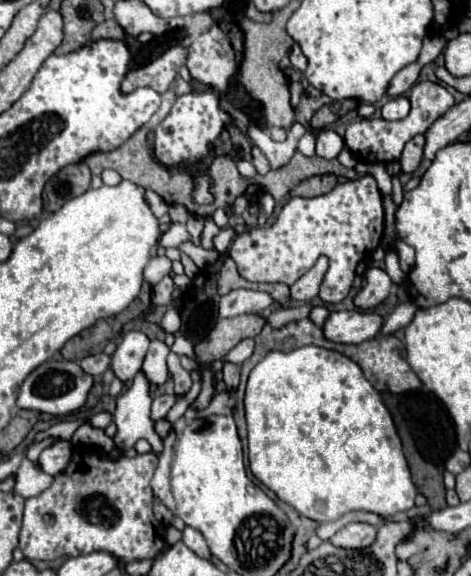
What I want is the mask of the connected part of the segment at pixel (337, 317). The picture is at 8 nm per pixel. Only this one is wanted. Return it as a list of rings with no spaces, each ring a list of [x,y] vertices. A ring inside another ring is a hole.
[[[332,312],[324,324],[324,334],[332,342],[362,344],[378,336],[384,318],[374,312]]]

